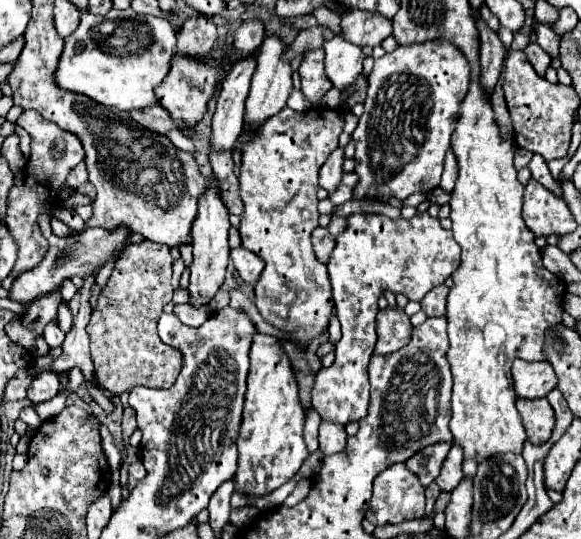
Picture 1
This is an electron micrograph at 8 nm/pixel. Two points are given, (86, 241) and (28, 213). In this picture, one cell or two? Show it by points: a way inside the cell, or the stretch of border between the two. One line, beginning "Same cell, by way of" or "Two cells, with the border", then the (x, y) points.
Two cells, with the border (16, 278), (22, 275), (23, 272), (34, 269), (46, 256), (49, 249), (49, 241), (40, 229), (38, 218), (42, 211), (46, 211), (51, 218)

